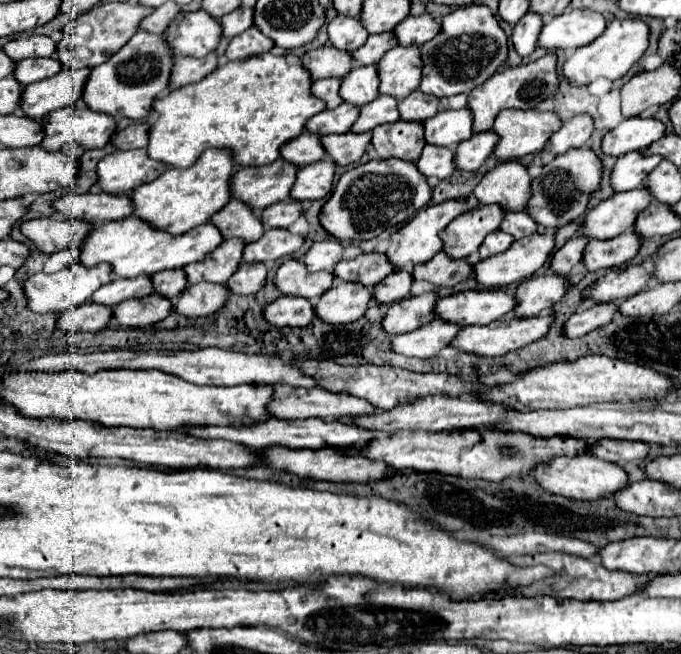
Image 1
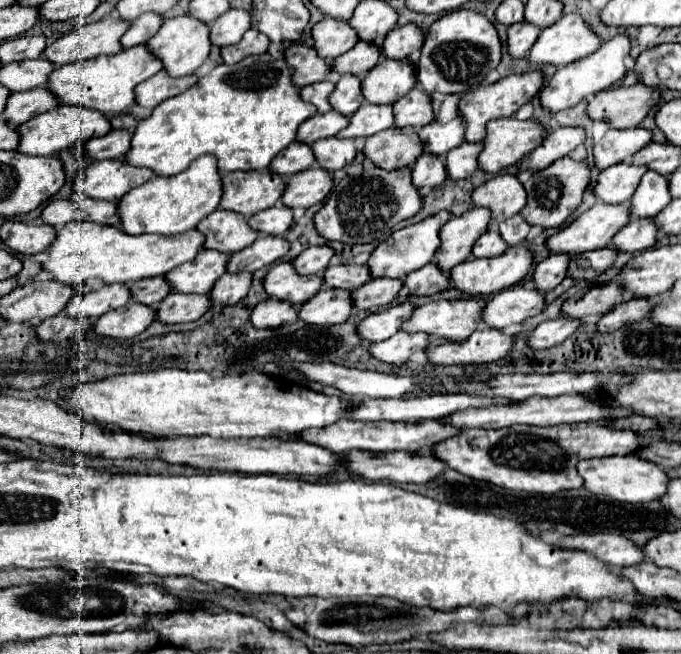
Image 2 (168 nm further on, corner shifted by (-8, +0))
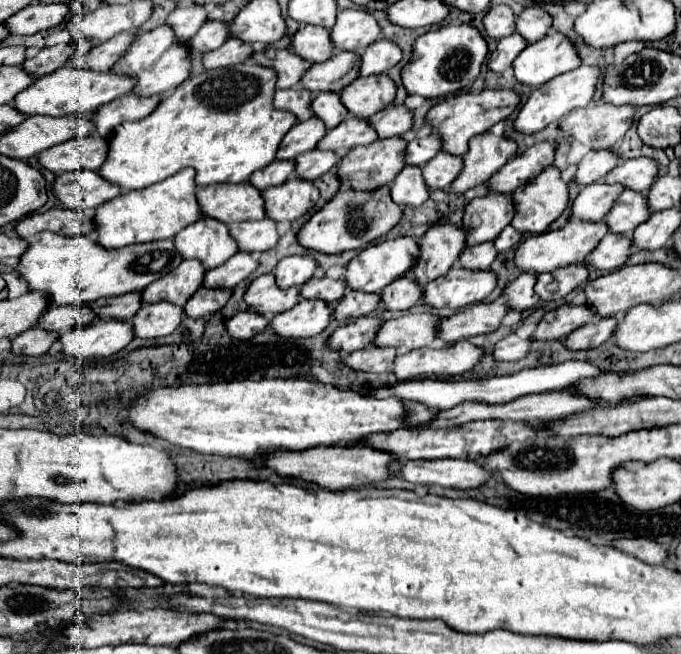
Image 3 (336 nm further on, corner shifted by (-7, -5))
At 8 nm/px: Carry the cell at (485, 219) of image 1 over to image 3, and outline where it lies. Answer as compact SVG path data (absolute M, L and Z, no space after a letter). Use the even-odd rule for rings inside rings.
M452 224L432 226L420 238L420 256L416 266L412 268L418 286L426 286L428 282L446 274L458 260L464 246L466 232L460 226Z

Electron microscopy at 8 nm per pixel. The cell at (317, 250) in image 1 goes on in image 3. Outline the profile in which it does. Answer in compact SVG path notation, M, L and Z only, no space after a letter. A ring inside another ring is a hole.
M288 256L276 264L274 276L278 286L282 288L302 286L306 280L312 278L316 268L318 268L318 262L310 256Z

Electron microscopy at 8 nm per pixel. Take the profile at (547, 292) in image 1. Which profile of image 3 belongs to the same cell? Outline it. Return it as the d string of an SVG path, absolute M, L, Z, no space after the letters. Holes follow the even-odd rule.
M498 302L468 306L448 318L438 320L438 338L446 344L454 344L458 340L494 332L506 312L508 306Z

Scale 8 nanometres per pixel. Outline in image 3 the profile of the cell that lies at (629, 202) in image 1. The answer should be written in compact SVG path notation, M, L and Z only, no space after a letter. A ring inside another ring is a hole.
M572 220L560 230L530 236L524 242L520 242L520 246L516 248L516 254L514 254L514 264L520 272L532 272L532 274L550 272L550 270L564 268L570 264L582 264L584 258L598 246L598 240L602 240L606 232L608 232L608 228L604 222Z

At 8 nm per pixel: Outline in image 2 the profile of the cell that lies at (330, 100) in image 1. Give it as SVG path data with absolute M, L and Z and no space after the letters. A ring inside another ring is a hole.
M319 81L313 85L307 85L301 89L301 97L309 103L313 103L321 113L331 111L331 103L327 103L327 97L331 93L331 89L335 89L333 81Z

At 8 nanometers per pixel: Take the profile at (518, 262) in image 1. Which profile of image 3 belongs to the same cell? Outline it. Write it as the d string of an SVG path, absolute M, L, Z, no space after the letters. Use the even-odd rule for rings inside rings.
M452 268L442 278L424 286L422 300L432 308L458 310L482 302L496 288L496 276L490 270Z

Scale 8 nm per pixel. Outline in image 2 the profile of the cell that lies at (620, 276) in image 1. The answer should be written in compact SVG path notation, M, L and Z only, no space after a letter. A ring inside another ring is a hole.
M617 281L605 285L593 285L579 301L565 301L563 315L573 319L585 319L591 315L605 315L611 307L623 301L623 287Z

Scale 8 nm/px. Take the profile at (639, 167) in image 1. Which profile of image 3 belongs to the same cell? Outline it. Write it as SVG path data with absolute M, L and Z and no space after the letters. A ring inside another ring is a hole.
M594 182L592 186L584 186L572 202L570 218L600 222L608 214L612 202L622 194L622 190L622 186L606 182Z

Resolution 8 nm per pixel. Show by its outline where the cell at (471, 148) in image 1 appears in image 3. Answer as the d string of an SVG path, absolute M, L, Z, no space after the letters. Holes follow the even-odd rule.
M438 152L426 166L422 166L422 176L430 190L438 190L450 186L450 182L460 174L462 166L460 156Z

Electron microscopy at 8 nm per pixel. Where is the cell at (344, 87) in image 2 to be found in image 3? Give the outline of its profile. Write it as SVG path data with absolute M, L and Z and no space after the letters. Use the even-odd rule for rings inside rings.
M316 94L310 102L310 108L314 116L326 124L328 130L338 126L348 116L348 110L342 106L338 94Z

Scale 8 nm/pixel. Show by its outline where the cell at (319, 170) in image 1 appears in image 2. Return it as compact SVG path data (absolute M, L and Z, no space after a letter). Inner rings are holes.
M309 167L309 169L289 177L287 189L285 189L281 201L291 209L295 209L295 207L309 209L309 207L325 201L325 197L329 195L331 189L333 189L333 179L331 179L329 171L325 171L323 167Z

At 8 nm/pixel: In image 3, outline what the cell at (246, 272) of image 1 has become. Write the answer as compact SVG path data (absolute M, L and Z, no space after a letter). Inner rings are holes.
M200 288L192 294L192 298L184 306L184 314L190 318L204 318L224 308L230 298L230 290L226 288Z

